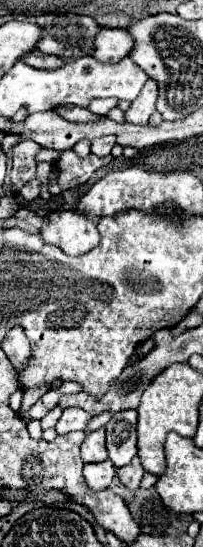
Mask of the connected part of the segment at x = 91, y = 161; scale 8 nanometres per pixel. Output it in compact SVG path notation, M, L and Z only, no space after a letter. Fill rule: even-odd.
M64 150L60 160L54 164L50 180L48 180L48 190L50 194L60 194L62 190L76 188L84 182L90 180L94 170L106 166L112 162L112 156L94 156L90 154L88 158L80 158L74 154L74 150Z

